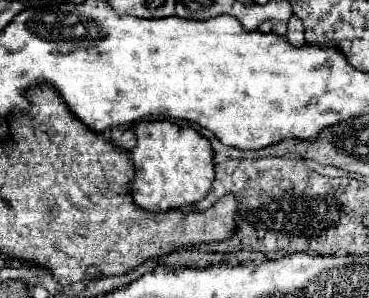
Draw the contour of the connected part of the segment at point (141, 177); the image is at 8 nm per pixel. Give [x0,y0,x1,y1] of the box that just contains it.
[131,121,215,211]

